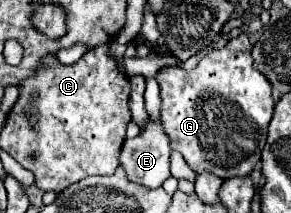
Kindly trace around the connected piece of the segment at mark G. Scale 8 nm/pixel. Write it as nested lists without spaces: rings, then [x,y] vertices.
[[[249,36],[231,38],[221,50],[205,56],[193,70],[179,66],[161,68],[157,82],[163,98],[161,124],[171,140],[171,148],[181,152],[197,174],[211,172],[221,180],[249,176],[261,160],[275,106],[269,80],[253,66]]]

